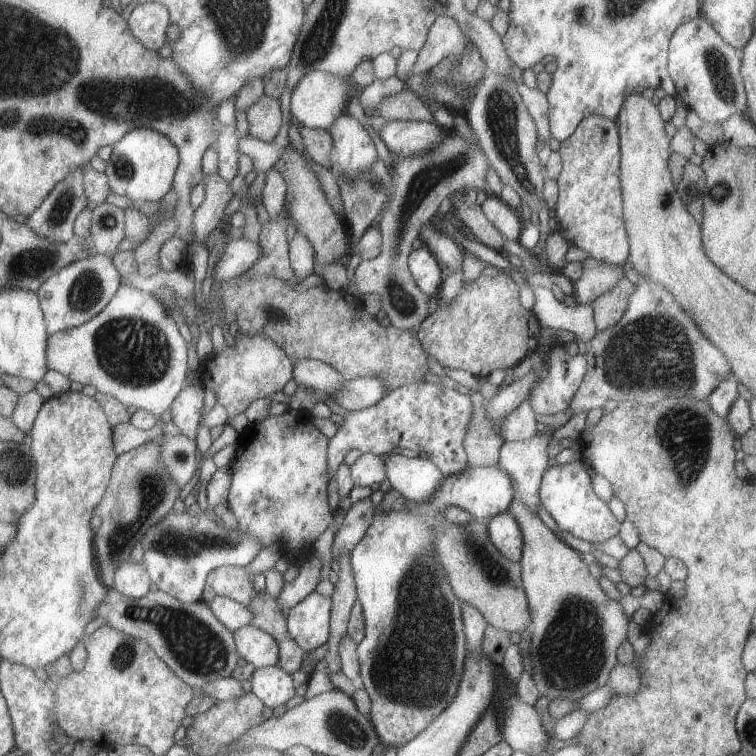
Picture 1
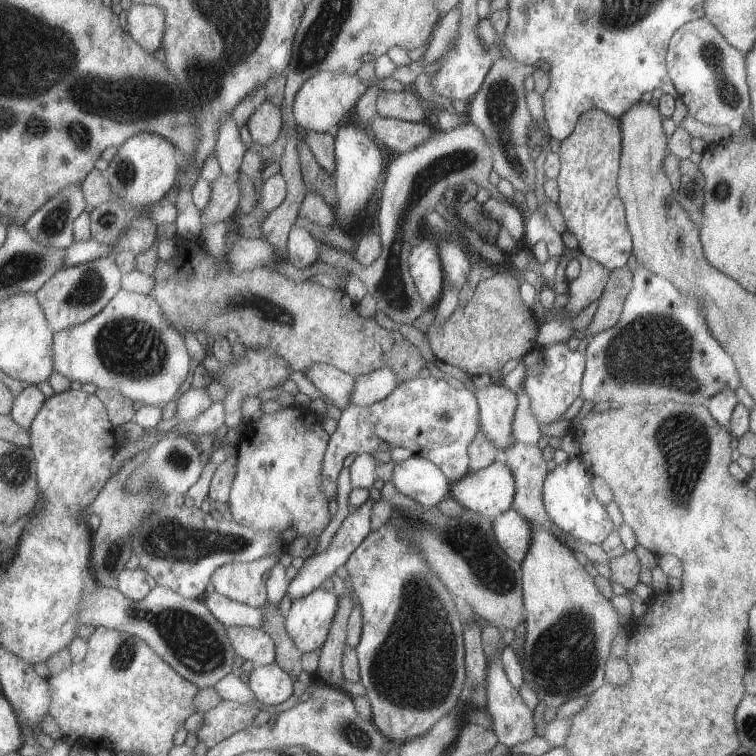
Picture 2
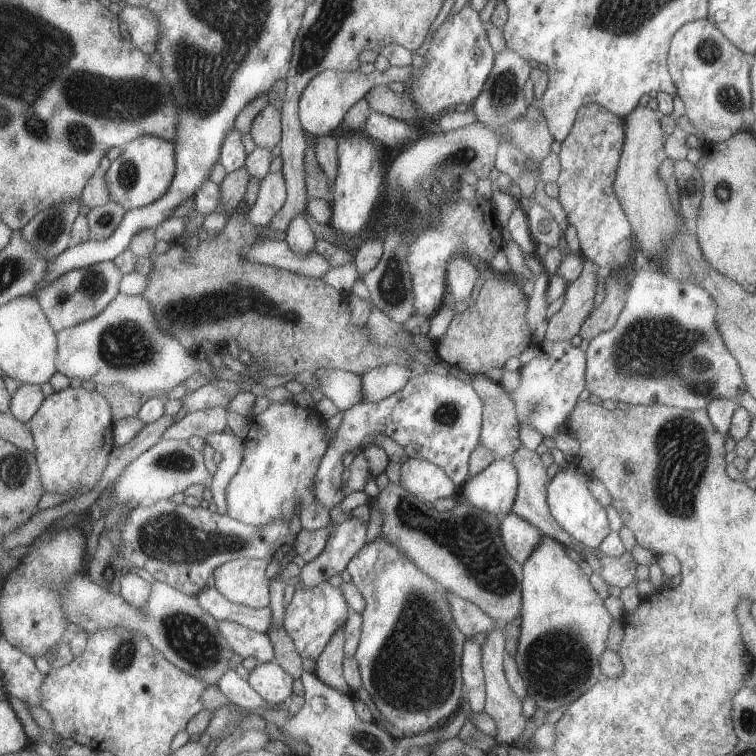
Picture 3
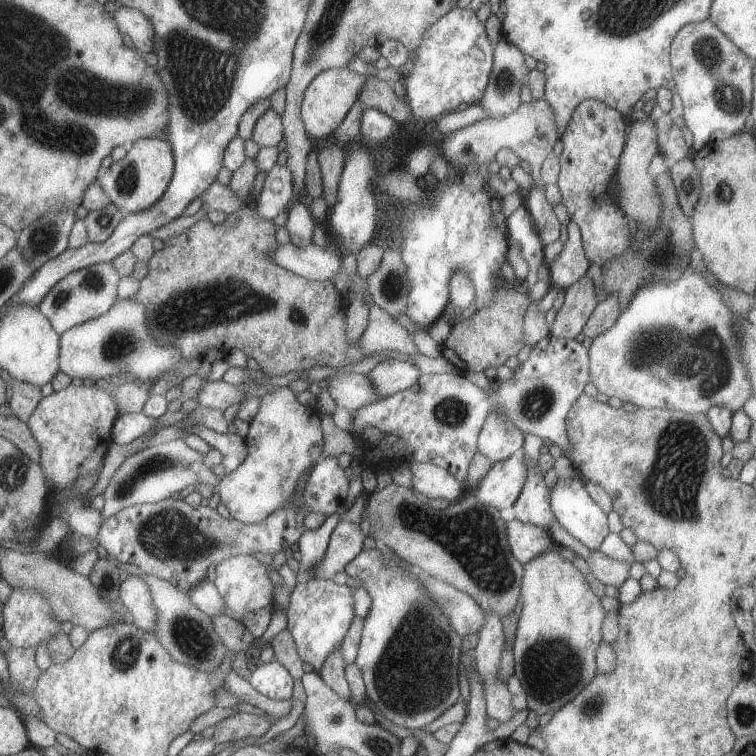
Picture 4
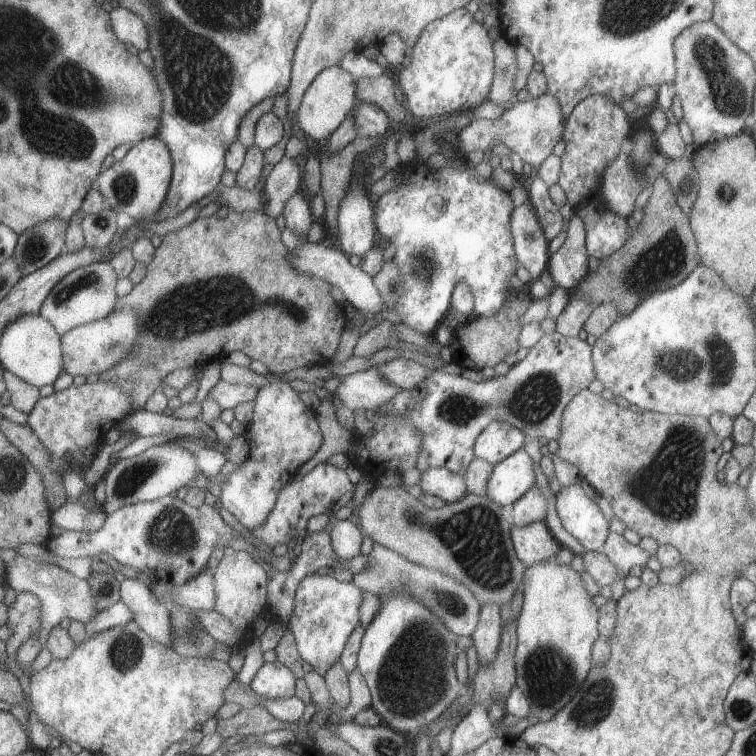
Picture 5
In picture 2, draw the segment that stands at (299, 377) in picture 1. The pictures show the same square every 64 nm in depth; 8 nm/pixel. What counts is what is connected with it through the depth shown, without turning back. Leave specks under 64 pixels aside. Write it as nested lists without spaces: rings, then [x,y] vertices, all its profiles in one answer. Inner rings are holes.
[[[325,363],[312,364],[304,375],[338,409],[344,410],[350,406],[350,392],[354,388],[356,377]]]

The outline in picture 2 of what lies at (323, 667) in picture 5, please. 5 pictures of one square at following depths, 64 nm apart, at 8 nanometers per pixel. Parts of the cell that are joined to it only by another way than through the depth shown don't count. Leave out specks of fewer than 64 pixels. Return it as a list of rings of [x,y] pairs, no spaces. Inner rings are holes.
[[[320,587],[292,602],[285,626],[300,652],[314,652],[318,648],[323,648],[336,616],[336,606],[336,592]]]

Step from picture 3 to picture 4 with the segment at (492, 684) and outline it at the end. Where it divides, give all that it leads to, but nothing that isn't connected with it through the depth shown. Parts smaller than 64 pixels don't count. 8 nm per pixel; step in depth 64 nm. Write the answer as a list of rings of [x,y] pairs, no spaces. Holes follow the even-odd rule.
[[[486,613],[486,622],[477,632],[479,641],[474,650],[476,668],[483,678],[488,716],[504,724],[516,714],[516,710],[512,706],[512,694],[507,683],[498,676],[506,642],[500,619],[498,614]]]

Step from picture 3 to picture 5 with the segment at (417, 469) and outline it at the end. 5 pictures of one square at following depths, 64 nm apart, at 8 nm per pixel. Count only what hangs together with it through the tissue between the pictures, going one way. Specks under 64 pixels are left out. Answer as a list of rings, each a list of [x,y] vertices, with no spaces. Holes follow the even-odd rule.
[[[430,467],[420,472],[422,493],[451,503],[468,493],[466,479],[442,467]]]

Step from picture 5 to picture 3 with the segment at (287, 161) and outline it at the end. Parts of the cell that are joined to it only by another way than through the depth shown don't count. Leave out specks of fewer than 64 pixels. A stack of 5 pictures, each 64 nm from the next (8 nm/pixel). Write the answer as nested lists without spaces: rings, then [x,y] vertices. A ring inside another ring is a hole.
[[[269,172],[260,184],[260,190],[256,202],[246,214],[246,220],[254,226],[267,226],[274,214],[284,206],[286,202],[288,187],[284,174]]]

